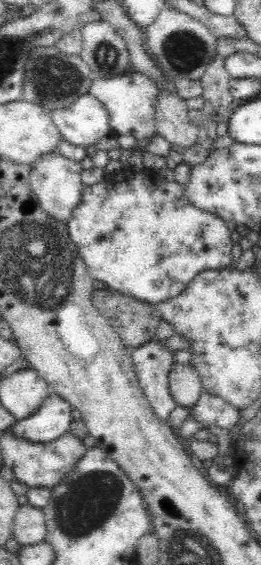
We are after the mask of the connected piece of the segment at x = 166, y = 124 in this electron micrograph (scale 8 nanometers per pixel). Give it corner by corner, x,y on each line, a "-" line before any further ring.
158,92
155,133
161,135
171,147
192,149
199,144
198,128
188,117
188,108
180,96

